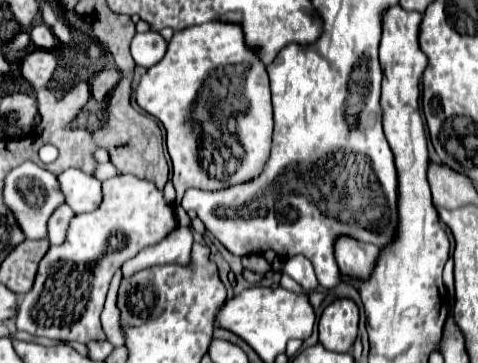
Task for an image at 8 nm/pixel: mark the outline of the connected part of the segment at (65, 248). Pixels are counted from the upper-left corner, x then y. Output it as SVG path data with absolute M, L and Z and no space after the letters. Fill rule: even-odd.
M120 174L116 178L102 182L102 188L104 188L102 206L90 214L74 216L74 222L70 222L66 242L62 246L50 246L46 258L42 258L34 288L22 298L18 308L16 328L20 332L28 332L36 338L70 340L70 342L82 342L82 344L94 342L94 340L106 340L106 334L100 324L100 314L102 314L110 280L114 278L114 274L122 268L126 260L134 258L142 248L158 244L172 230L178 228L174 204L164 198L164 192L154 182L140 180L132 174Z

